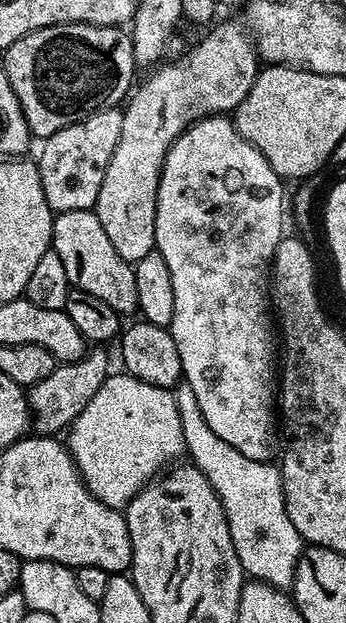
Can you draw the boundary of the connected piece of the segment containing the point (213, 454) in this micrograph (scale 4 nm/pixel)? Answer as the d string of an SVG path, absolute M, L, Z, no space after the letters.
M179 383L174 401L176 410L180 410L180 426L184 426L185 455L206 475L224 506L232 546L236 546L236 558L240 558L243 573L251 581L270 584L281 590L289 589L294 583L298 559L304 551L304 541L296 526L292 526L292 518L288 518L281 471L265 460L244 458L240 450L219 438L208 422L204 422L192 386Z

